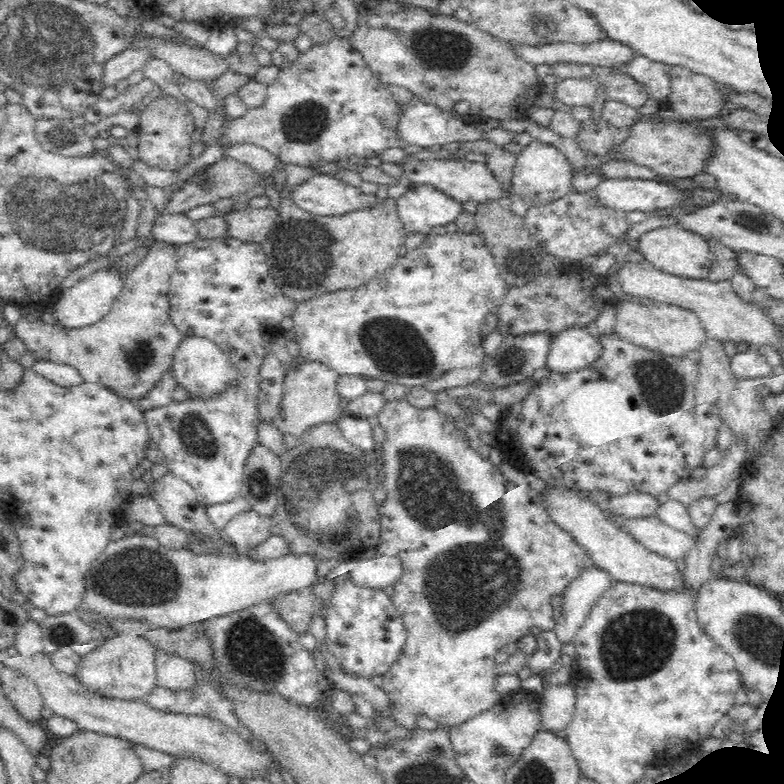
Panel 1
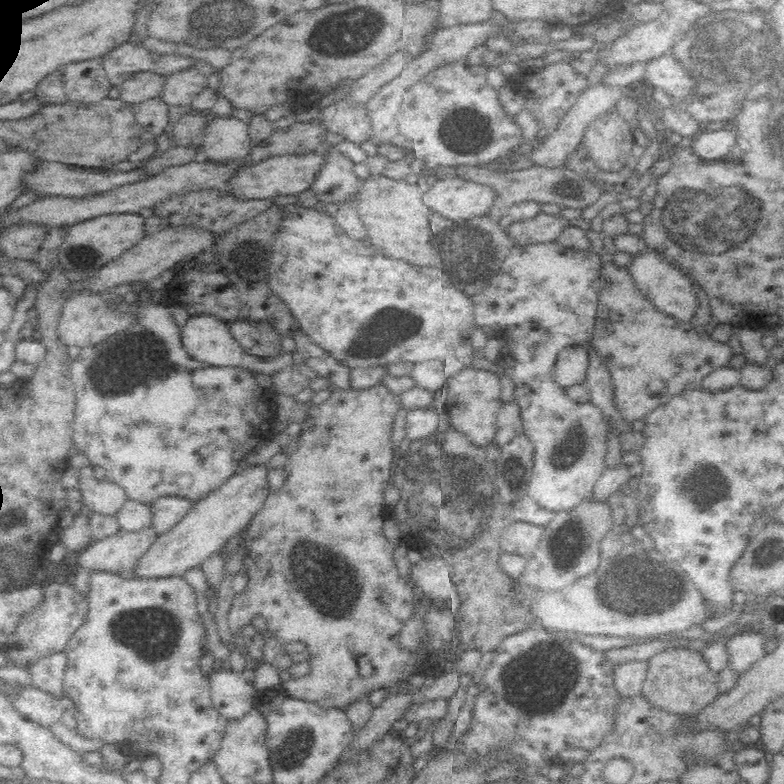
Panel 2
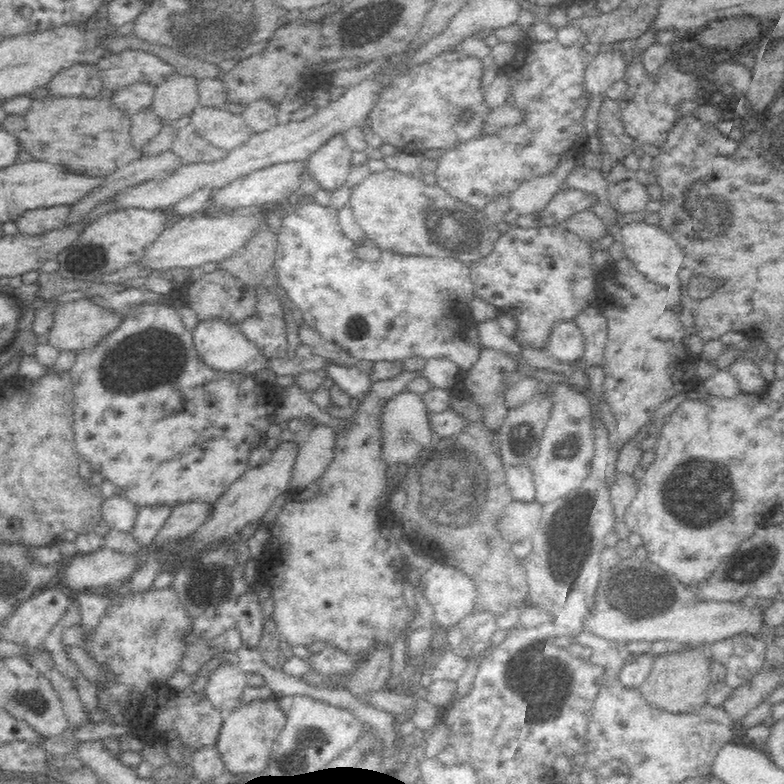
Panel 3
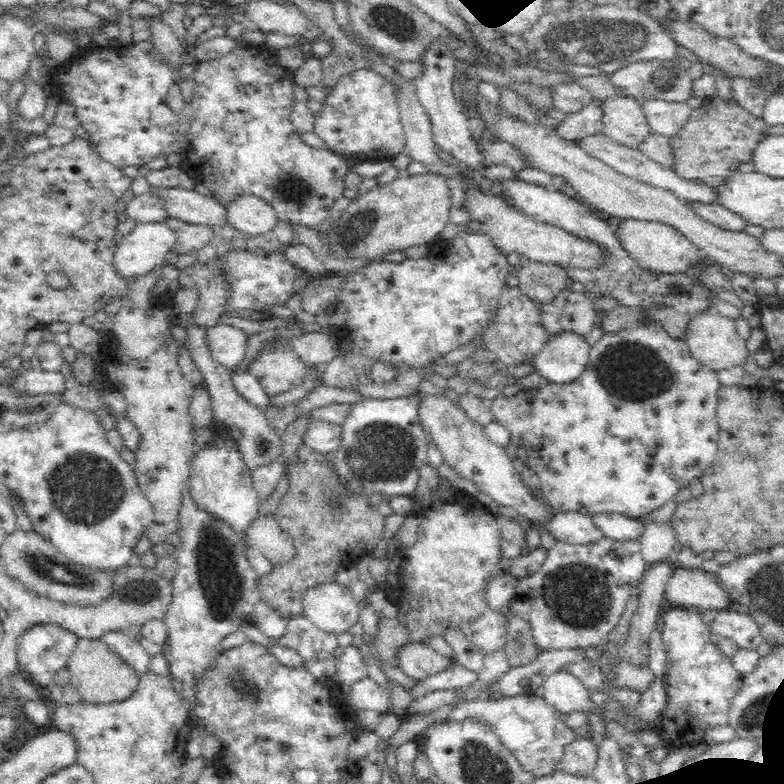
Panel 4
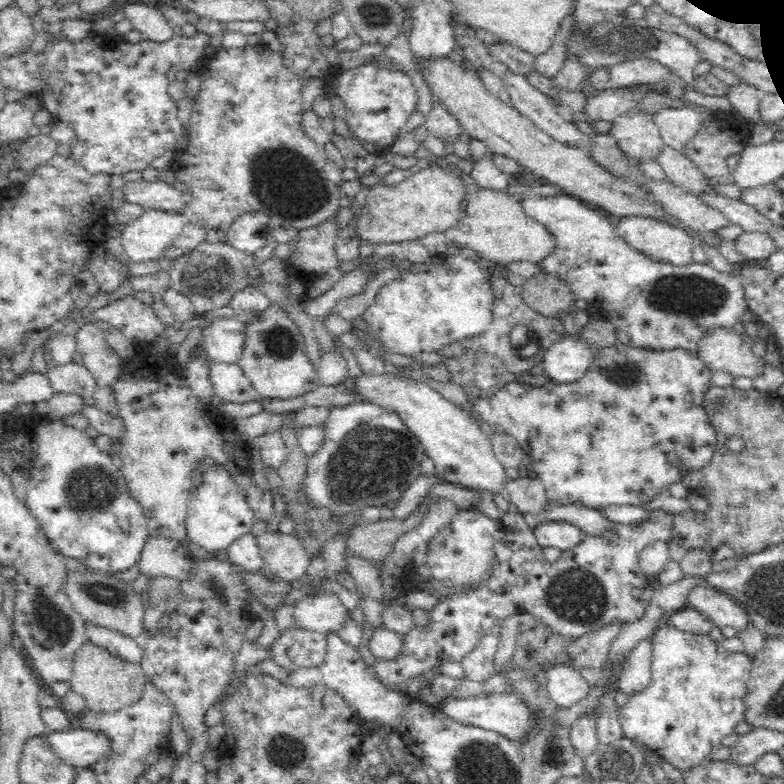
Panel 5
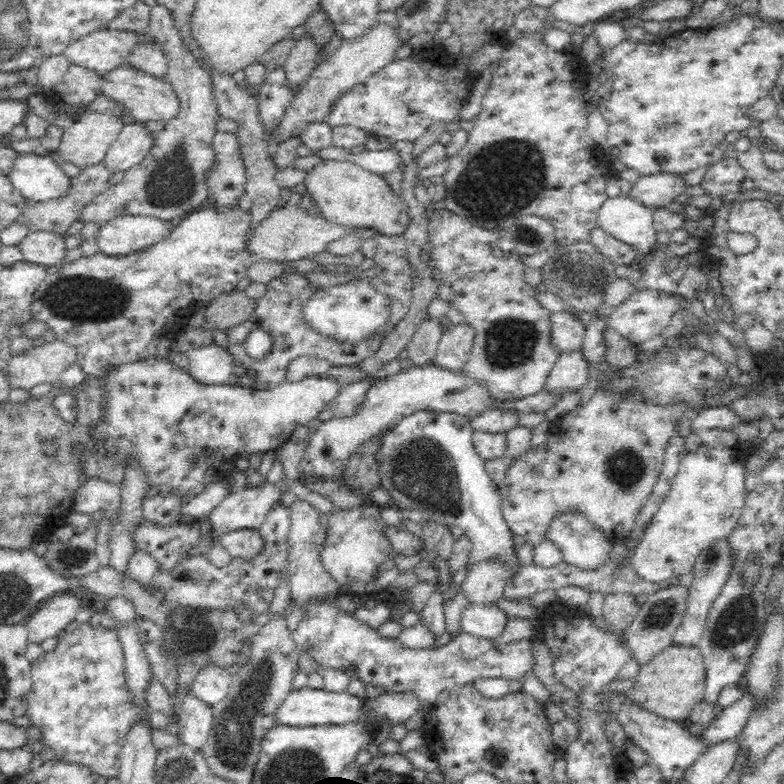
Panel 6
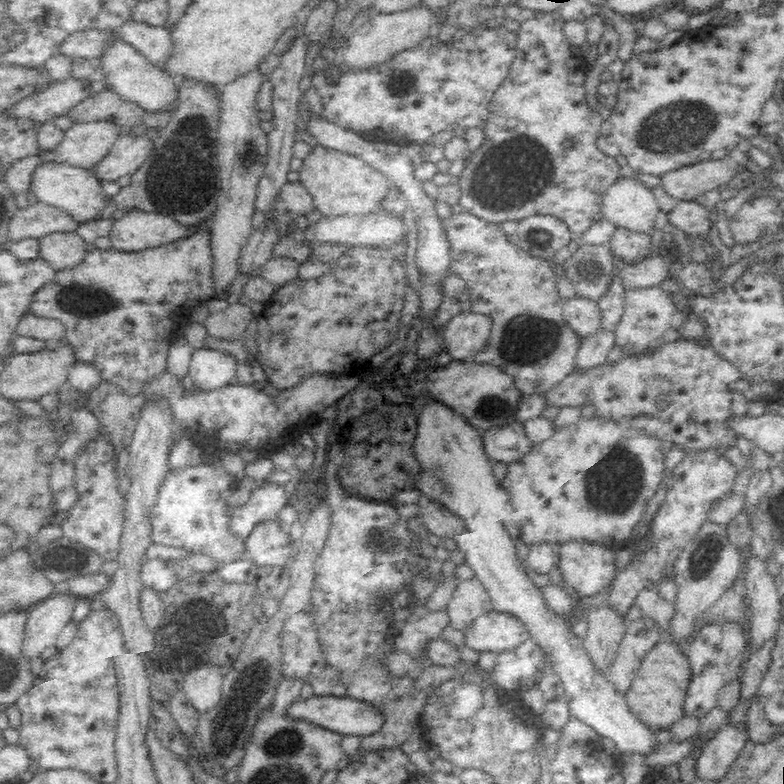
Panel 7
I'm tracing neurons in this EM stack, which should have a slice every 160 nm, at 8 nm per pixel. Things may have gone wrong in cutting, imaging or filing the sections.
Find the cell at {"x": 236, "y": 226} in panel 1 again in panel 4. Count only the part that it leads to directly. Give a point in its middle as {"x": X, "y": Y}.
{"x": 189, "y": 206}

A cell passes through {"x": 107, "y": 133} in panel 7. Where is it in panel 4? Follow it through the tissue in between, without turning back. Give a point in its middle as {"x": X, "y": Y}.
{"x": 666, "y": 118}

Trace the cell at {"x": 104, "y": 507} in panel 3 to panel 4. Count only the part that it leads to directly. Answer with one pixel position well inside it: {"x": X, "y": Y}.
{"x": 659, "y": 539}

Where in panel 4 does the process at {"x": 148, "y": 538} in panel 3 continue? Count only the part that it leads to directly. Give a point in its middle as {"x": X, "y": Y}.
{"x": 620, "y": 527}

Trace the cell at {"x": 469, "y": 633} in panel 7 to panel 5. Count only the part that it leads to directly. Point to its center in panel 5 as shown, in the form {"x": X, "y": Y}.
{"x": 320, "y": 612}

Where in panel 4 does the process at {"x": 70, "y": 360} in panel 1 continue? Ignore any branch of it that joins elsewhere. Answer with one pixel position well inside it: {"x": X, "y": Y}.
{"x": 140, "y": 360}

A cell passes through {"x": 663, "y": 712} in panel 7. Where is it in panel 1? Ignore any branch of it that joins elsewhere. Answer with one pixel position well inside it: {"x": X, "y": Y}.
{"x": 125, "y": 667}

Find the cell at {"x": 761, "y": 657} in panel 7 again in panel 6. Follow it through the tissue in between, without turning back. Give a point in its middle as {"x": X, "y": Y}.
{"x": 733, "y": 718}

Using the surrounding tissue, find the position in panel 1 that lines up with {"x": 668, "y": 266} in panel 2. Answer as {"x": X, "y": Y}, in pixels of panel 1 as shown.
{"x": 105, "y": 261}

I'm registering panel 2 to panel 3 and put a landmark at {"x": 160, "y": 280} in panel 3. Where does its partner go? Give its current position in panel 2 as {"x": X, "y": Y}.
{"x": 155, "y": 281}

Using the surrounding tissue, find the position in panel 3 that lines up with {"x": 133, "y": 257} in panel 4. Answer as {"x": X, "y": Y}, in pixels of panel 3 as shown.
{"x": 654, "y": 247}

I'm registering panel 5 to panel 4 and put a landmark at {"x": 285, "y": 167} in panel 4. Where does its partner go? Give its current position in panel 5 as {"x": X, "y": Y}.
{"x": 285, "y": 167}

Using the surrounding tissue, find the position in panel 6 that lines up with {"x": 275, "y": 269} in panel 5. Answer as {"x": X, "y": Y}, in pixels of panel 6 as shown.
{"x": 508, "y": 269}

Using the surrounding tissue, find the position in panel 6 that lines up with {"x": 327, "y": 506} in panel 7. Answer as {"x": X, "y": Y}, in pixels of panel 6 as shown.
{"x": 319, "y": 510}

